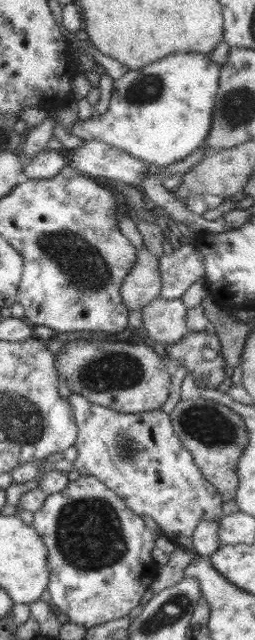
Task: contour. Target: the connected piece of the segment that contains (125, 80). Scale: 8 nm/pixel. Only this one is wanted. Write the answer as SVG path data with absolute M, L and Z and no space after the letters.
M201 52L173 53L139 70L125 72L121 78L114 80L107 111L92 120L79 119L70 134L83 140L100 140L154 166L166 167L183 160L204 145L211 128L212 106L219 90L220 64L211 61L210 57L211 54Z

